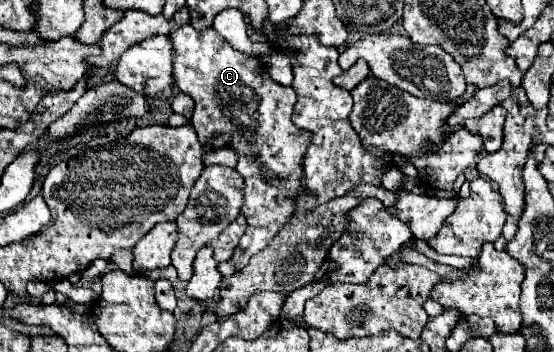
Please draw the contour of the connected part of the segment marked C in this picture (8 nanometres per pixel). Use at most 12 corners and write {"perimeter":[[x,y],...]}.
{"perimeter":[[212,27],[172,31],[200,143],[246,185],[236,273],[290,221],[312,133],[296,93]]}

